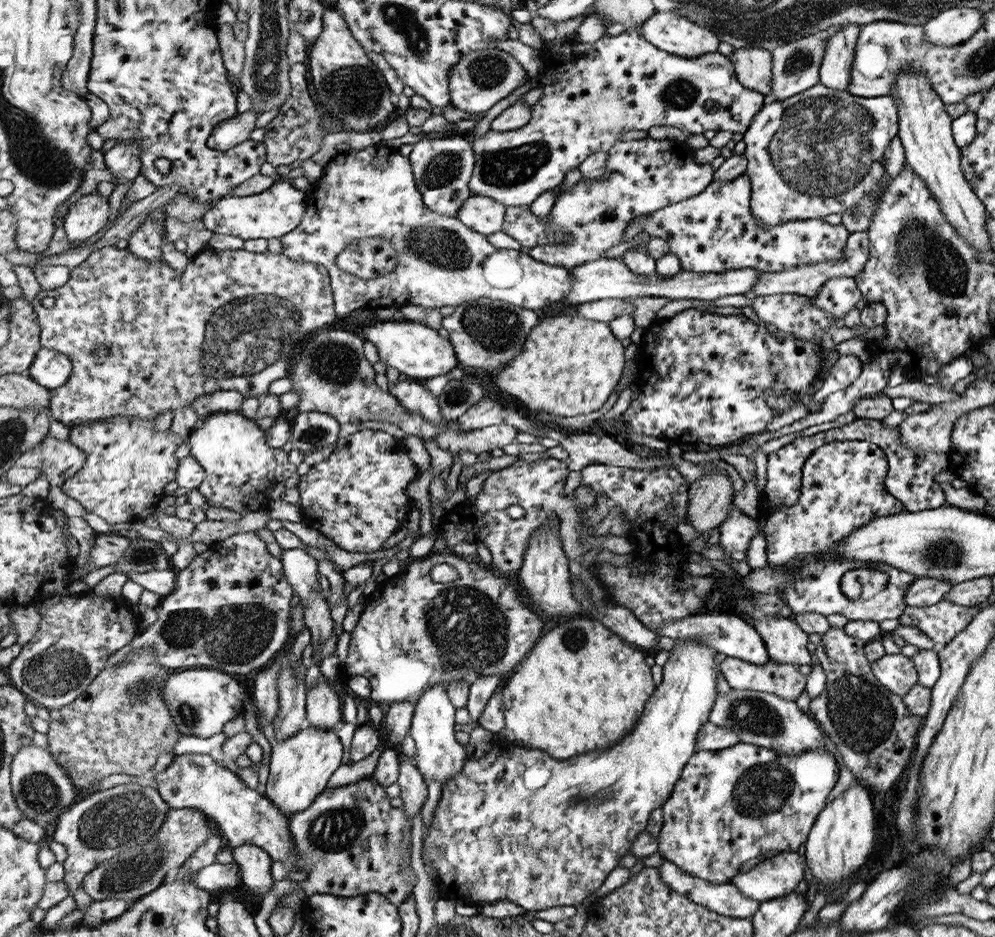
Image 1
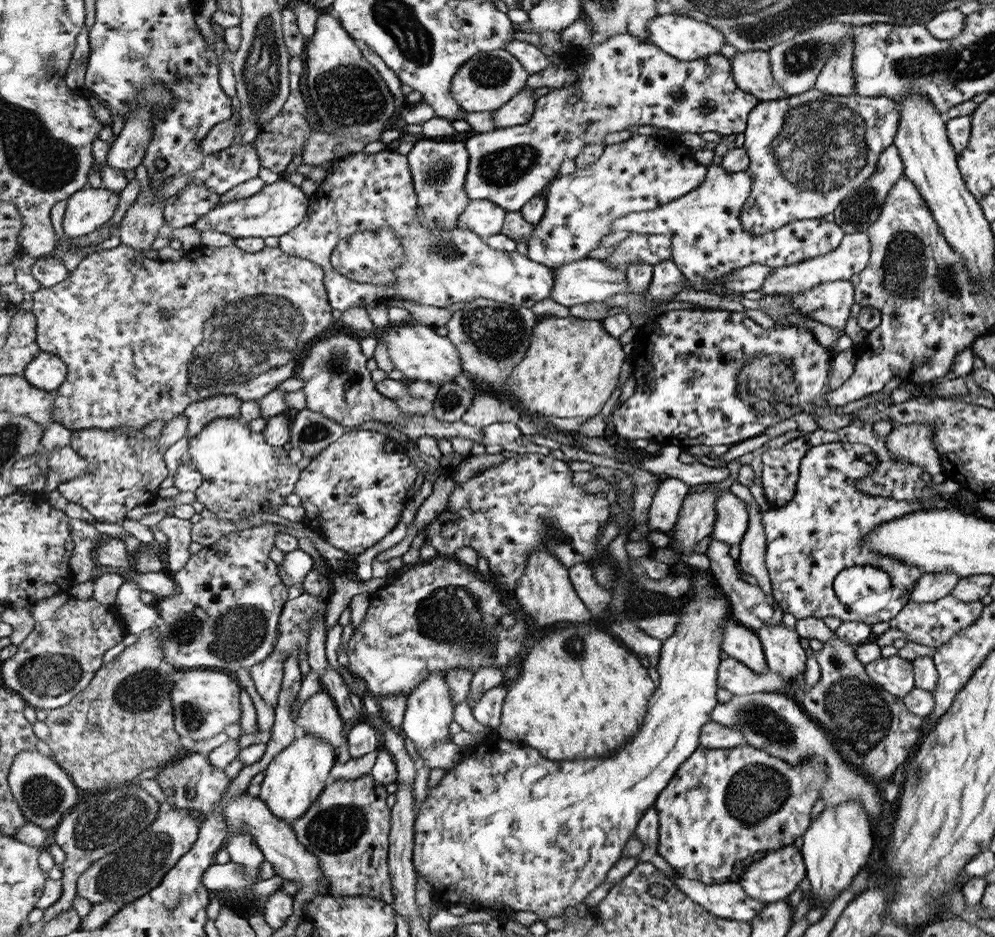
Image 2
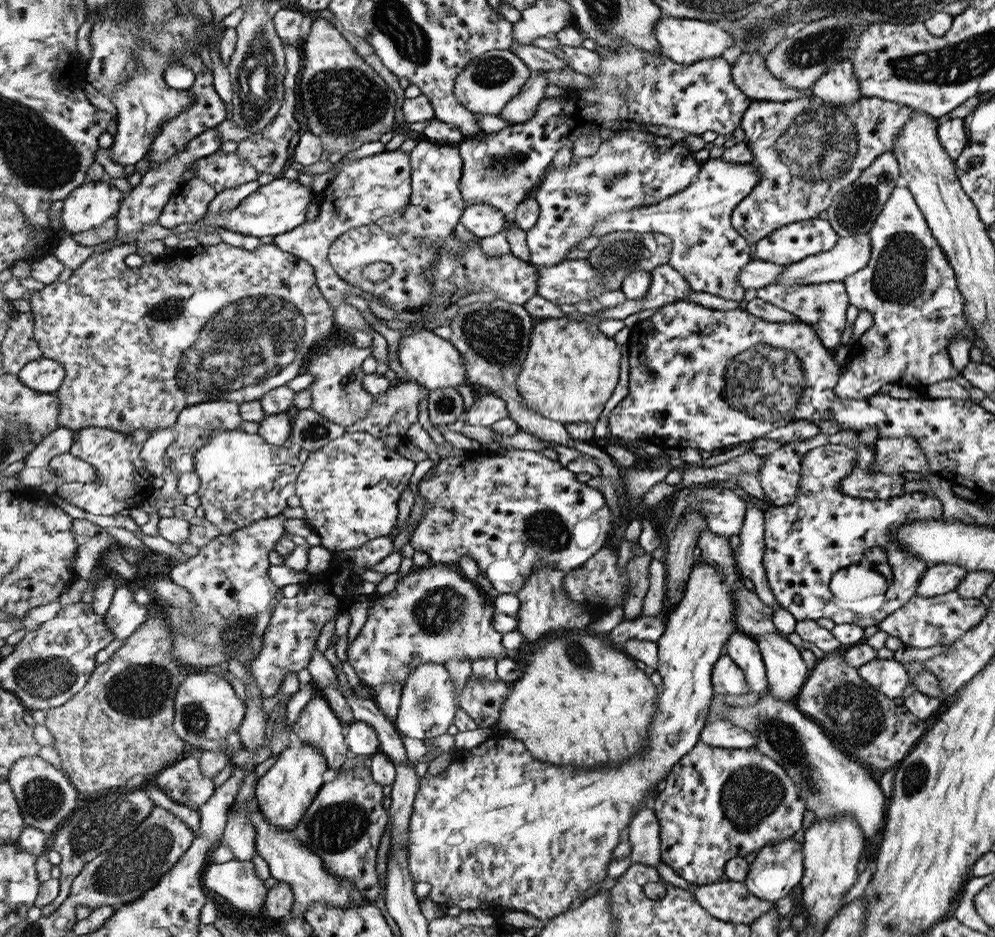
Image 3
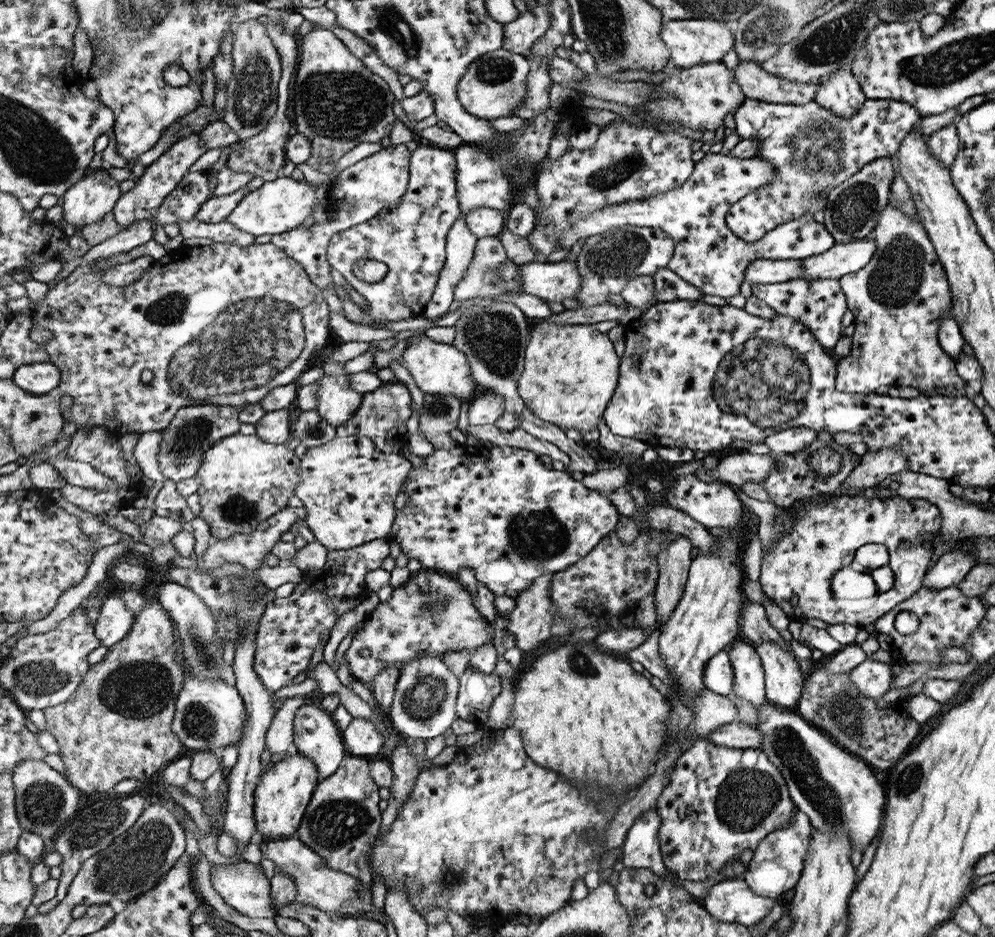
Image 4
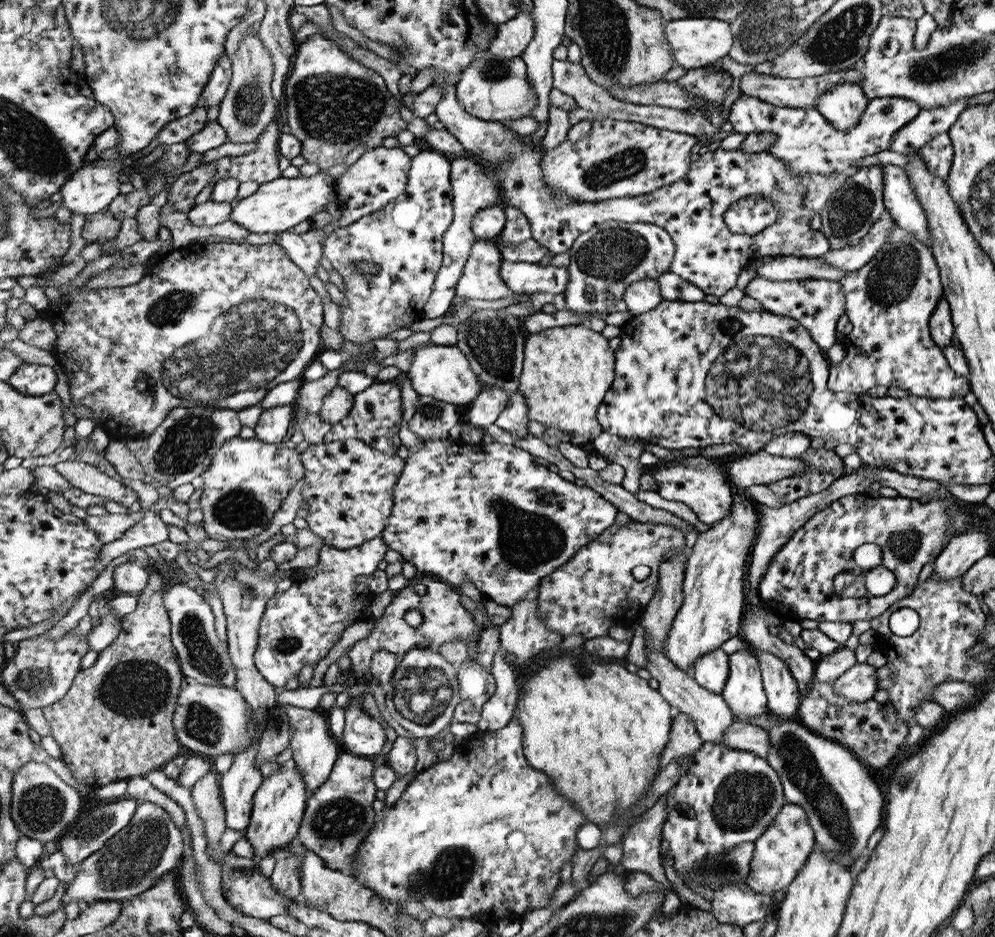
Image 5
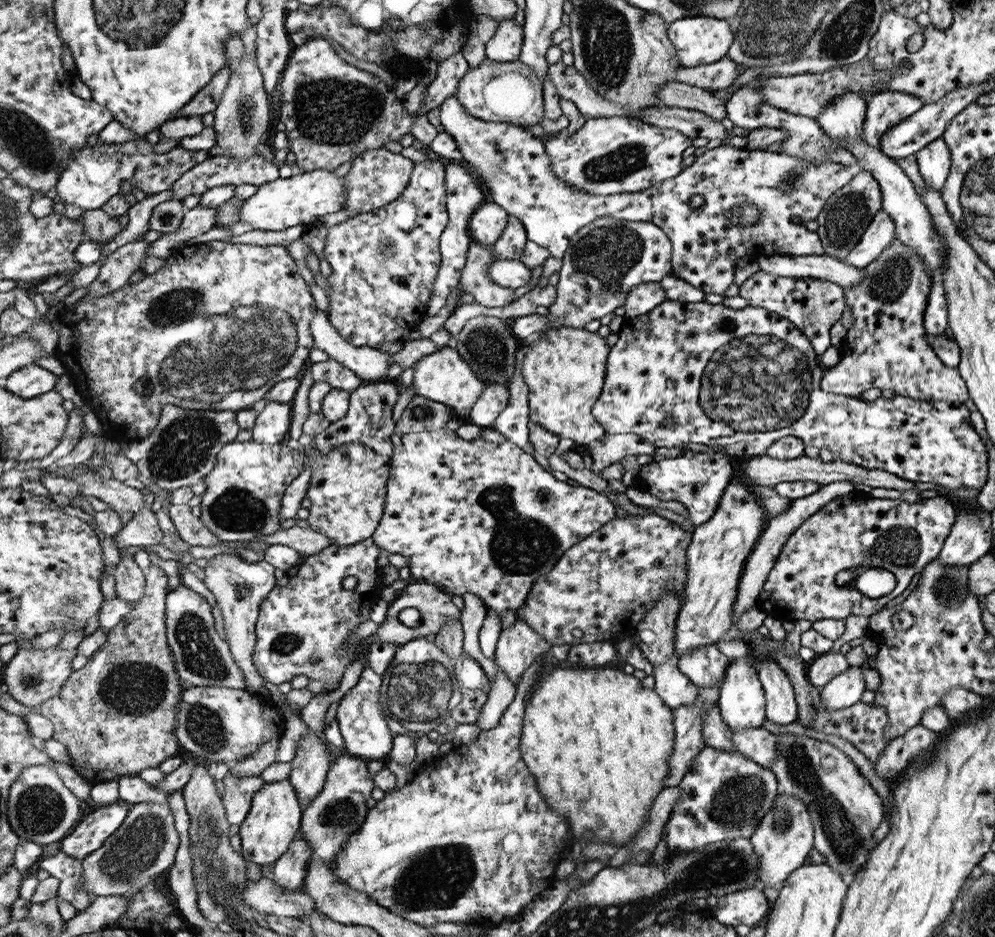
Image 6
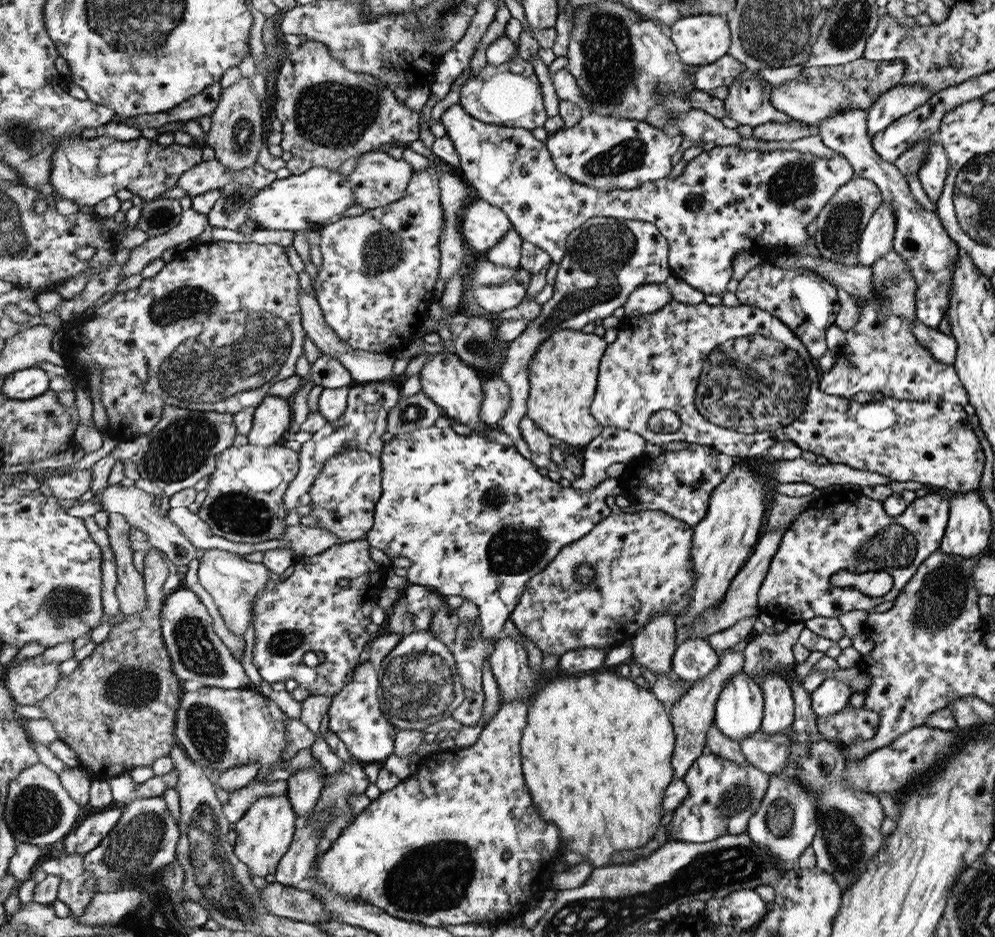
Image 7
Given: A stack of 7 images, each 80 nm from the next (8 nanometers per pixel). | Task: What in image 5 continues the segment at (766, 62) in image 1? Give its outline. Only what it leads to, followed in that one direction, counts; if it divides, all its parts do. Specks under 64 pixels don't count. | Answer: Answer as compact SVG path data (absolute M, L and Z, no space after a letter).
M853 67L838 72L829 72L822 76L804 77L801 79L780 78L768 74L758 74L752 70L744 74L740 81L741 92L744 95L755 96L770 105L784 106L786 109L817 107L818 101L827 90L834 88L841 82L853 82L863 86L861 72Z

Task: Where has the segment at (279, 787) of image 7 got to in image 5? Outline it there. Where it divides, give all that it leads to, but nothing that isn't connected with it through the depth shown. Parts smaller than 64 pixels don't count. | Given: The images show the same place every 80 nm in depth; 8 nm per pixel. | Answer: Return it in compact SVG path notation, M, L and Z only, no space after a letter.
M251 744L244 752L236 754L230 769L219 777L227 827L243 832L244 836L254 793L264 779L260 769L255 767L257 750L257 744Z

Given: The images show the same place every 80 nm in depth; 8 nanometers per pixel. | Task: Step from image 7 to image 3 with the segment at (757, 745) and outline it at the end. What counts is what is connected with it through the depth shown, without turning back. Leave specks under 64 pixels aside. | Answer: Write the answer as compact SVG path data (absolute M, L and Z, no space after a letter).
M728 720L708 723L699 738L704 744L718 748L750 748L756 740L753 734Z

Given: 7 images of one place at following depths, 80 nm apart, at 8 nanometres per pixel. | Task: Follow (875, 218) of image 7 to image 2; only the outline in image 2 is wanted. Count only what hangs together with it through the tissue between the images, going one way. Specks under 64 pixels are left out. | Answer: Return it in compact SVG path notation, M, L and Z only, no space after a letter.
M855 232L845 234L836 250L832 250L826 256L800 261L798 264L791 264L775 268L765 279L759 292L764 295L773 295L774 293L799 293L809 291L816 285L832 282L834 280L852 280L855 274L858 274L869 264L871 256L871 244L868 235L865 232Z

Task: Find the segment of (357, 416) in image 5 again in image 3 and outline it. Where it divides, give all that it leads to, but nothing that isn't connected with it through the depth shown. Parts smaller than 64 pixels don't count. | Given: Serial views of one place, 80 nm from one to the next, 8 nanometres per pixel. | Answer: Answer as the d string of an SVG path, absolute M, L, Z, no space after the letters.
M415 381L392 385L386 392L375 395L375 401L372 403L371 410L368 411L368 416L345 427L345 432L368 432L383 440L388 449L401 449L408 427L418 422L418 402L420 398L426 398L429 392L430 390Z

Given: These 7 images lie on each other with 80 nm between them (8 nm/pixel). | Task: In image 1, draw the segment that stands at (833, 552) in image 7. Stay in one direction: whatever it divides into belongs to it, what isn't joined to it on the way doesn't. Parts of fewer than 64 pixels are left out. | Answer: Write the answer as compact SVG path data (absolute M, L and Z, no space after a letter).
M834 441L830 444L823 444L815 454L807 460L803 470L803 496L799 502L792 507L786 507L784 512L774 512L772 516L759 515L758 523L760 530L767 540L767 561L769 566L785 566L785 568L799 569L793 574L794 582L790 582L777 596L782 599L791 610L792 617L803 612L818 612L824 616L828 614L842 614L849 620L872 620L882 622L883 620L894 620L907 608L905 601L908 587L914 583L916 576L904 572L904 569L896 568L884 563L867 564L872 569L885 572L888 577L888 588L884 590L886 600L868 610L860 602L852 602L840 591L840 580L847 570L862 568L865 564L862 561L847 559L846 557L835 557L831 550L837 550L837 546L844 538L860 527L864 527L870 520L877 517L900 514L905 506L888 491L886 491L884 480L888 474L888 459L884 451L877 444L868 441Z

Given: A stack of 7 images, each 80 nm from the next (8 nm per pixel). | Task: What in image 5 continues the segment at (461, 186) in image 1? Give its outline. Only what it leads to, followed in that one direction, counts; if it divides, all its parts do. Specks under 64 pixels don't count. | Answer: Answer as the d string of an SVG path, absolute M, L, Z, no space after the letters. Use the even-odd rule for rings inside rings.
M431 149L420 150L418 155L411 158L410 178L404 195L394 199L390 206L374 211L355 223L334 228L325 238L323 257L330 260L334 270L342 276L345 286L343 293L348 300L348 306L339 308L342 314L341 335L346 341L370 343L378 338L385 338L398 328L405 328L414 320L425 318L424 310L434 290L436 272L439 272L438 268L443 264L443 236L454 218L451 158ZM360 262L378 264L380 269L374 275L357 273L355 266L360 265Z

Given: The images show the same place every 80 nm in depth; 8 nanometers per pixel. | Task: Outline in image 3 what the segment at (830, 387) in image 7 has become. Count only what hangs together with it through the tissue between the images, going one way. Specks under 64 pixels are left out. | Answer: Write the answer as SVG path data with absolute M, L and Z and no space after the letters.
M894 187L868 236L871 239L871 259L867 267L847 276L843 283L846 284L851 305L859 311L871 312L873 323L852 346L853 357L839 376L835 395L841 399L862 400L878 394L888 382L923 391L931 384L953 380L960 372L951 359L951 342L958 337L974 341L975 332L963 315L965 300L956 282L955 269L948 264L948 257L942 253L939 241L927 224L922 209L916 204L911 189Z

